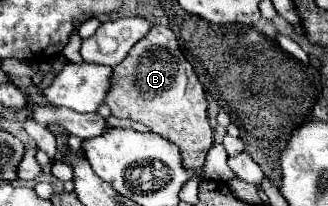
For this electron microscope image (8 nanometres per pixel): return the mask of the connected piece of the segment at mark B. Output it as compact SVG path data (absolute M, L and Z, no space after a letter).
M152 27L148 35L130 49L130 55L114 67L112 85L104 103L114 117L142 123L150 131L178 143L188 167L202 167L206 163L206 155L214 145L214 133L206 119L204 89L168 27Z

